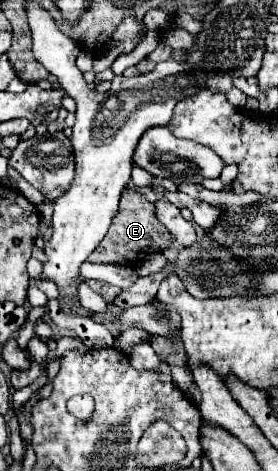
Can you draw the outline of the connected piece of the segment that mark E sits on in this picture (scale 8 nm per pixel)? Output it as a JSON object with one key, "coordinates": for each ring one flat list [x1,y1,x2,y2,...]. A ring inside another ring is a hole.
{"coordinates":[[122,192,120,198,120,208,118,214,104,236,104,240,98,244,98,248,88,256,90,262,98,264,122,264,122,266,132,266,136,268,142,262,142,256,152,254,152,252,162,252,172,246,172,234,166,230,164,224,156,220,154,206,144,200,144,196,136,196,136,192]]}

